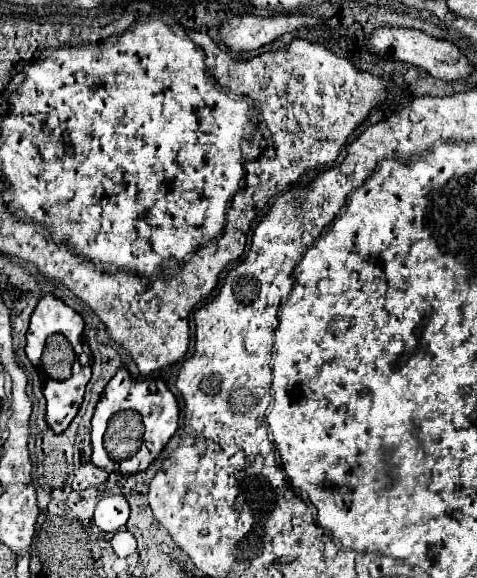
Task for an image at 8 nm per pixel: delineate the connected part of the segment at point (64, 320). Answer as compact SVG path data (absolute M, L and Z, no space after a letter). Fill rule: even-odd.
M46 295L40 299L36 305L32 319L30 319L30 329L28 329L28 357L38 365L38 355L42 353L42 345L48 335L52 333L62 333L70 341L70 345L76 351L76 357L82 353L92 357L88 343L84 341L84 319L70 309L64 301L60 301L54 295Z

